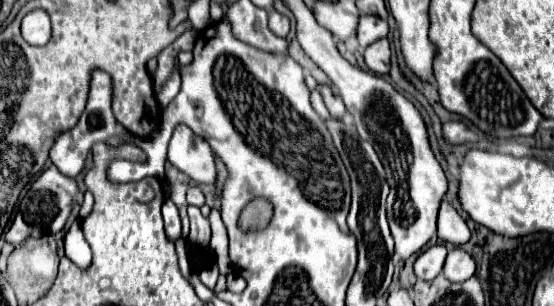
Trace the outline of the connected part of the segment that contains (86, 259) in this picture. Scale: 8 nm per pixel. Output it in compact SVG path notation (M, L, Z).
M64 236L64 248L66 248L66 258L78 266L80 270L90 268L92 264L92 250L84 236Z

